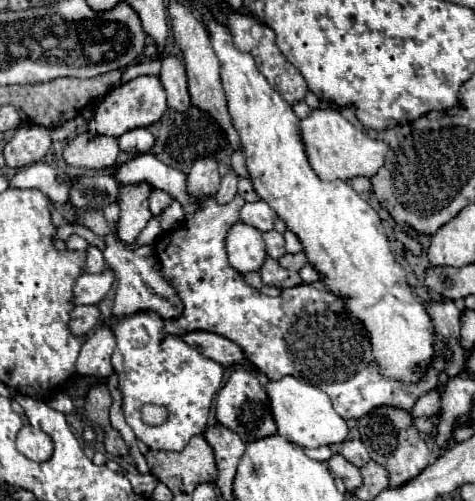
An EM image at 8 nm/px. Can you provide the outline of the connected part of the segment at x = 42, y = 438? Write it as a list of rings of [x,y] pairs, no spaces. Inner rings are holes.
[[[23,425],[17,433],[17,449],[33,461],[47,461],[53,453],[53,443],[47,433],[37,427]]]

